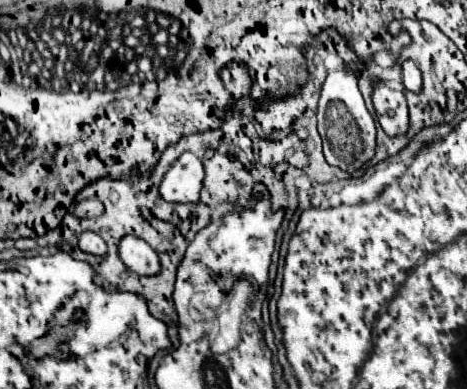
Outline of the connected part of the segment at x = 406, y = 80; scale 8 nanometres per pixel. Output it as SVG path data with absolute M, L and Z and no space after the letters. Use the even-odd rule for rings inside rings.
M405 60L405 62L401 64L401 68L403 68L403 84L405 84L405 88L411 90L411 92L419 92L423 80L421 80L421 72L419 72L419 68L415 66L415 62Z

